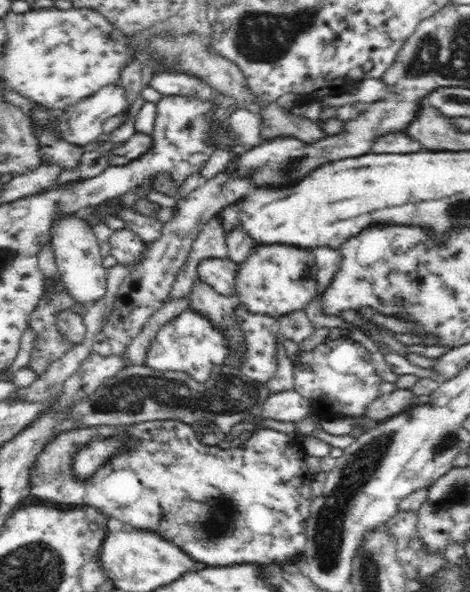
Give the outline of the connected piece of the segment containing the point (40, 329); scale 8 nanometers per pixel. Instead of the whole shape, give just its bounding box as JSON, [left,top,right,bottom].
[27,274,88,377]

